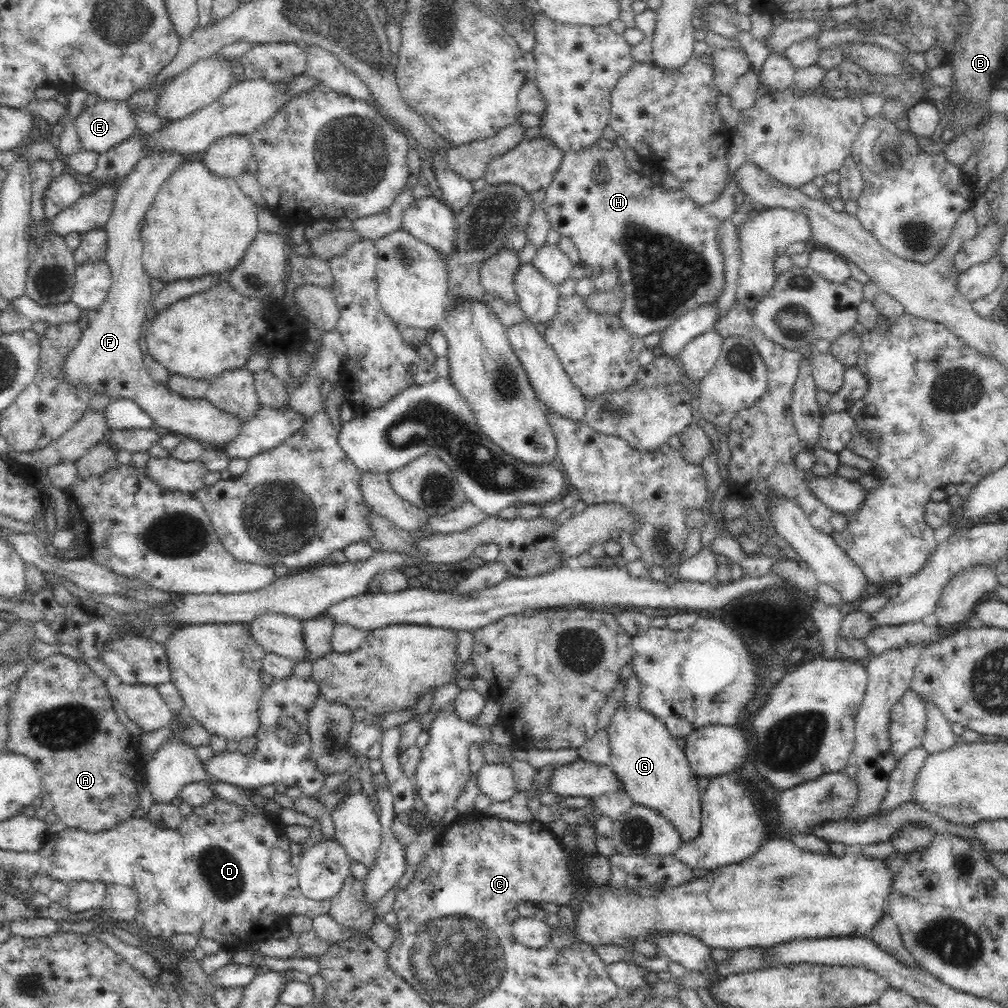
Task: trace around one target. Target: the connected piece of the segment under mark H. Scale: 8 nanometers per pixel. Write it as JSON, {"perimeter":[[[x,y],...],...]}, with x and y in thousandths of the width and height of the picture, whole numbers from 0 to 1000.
{"perimeter":[[[727,128],[728,133],[726,133],[726,139],[724,139],[724,147],[722,147],[722,157],[723,162],[723,175],[725,175],[725,183],[718,188],[714,194],[707,198],[704,202],[699,202],[698,204],[690,203],[687,195],[680,193],[675,188],[663,188],[658,184],[649,183],[646,179],[634,171],[629,171],[624,163],[621,161],[619,153],[613,145],[601,139],[601,137],[596,137],[589,145],[581,147],[581,149],[575,149],[575,151],[560,151],[558,156],[558,163],[548,179],[548,183],[542,187],[541,196],[536,201],[535,204],[539,205],[542,216],[547,222],[547,226],[550,226],[556,235],[562,235],[567,238],[567,241],[571,244],[574,251],[575,262],[578,264],[585,264],[585,266],[591,266],[595,264],[599,268],[610,268],[614,270],[612,274],[612,282],[618,290],[618,301],[616,302],[615,308],[613,310],[616,322],[627,331],[637,335],[642,331],[647,331],[647,329],[658,328],[662,323],[665,323],[669,317],[674,313],[681,312],[681,310],[700,303],[710,303],[714,292],[718,286],[718,253],[713,246],[713,234],[714,224],[718,222],[718,218],[726,216],[726,212],[733,208],[733,205],[728,201],[728,192],[732,189],[732,184],[728,180],[728,171],[736,165],[736,163],[741,162],[741,155],[739,152],[739,146],[736,140],[736,136],[732,133],[732,129]]]}

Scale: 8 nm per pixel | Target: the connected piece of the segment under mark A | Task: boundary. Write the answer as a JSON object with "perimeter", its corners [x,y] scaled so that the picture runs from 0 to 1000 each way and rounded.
{"perimeter":[[[52,649],[38,658],[34,658],[20,673],[18,679],[18,687],[14,688],[10,698],[7,701],[9,708],[9,726],[10,732],[6,736],[6,744],[16,748],[23,748],[34,756],[39,769],[41,770],[41,784],[39,791],[42,793],[42,798],[48,804],[58,810],[58,813],[65,817],[67,820],[75,820],[87,825],[101,825],[108,821],[121,816],[123,813],[131,811],[133,804],[138,801],[138,790],[136,785],[136,777],[134,771],[139,767],[139,755],[136,751],[136,734],[125,724],[118,716],[117,710],[111,699],[109,688],[105,684],[104,676],[89,664],[87,659],[84,659],[79,653],[69,653],[63,649]]]}

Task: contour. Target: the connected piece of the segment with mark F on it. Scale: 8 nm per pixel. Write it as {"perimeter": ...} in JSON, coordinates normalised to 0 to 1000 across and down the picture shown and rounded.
{"perimeter":[[[147,152],[139,156],[132,171],[129,171],[121,184],[116,188],[114,194],[114,203],[107,220],[102,224],[107,236],[107,248],[104,259],[108,262],[110,268],[110,285],[103,299],[103,302],[95,308],[88,309],[87,314],[89,320],[80,329],[75,343],[66,351],[61,363],[63,378],[73,384],[81,384],[87,390],[103,391],[110,396],[127,395],[135,399],[147,413],[151,414],[152,421],[159,425],[167,425],[171,429],[188,435],[190,437],[208,438],[213,441],[222,441],[234,435],[238,424],[242,421],[231,411],[226,411],[217,405],[214,405],[203,395],[198,397],[188,397],[175,391],[167,386],[166,381],[155,380],[151,376],[147,366],[143,363],[143,349],[139,346],[138,334],[142,331],[142,320],[144,319],[145,308],[147,308],[149,295],[152,293],[149,285],[149,273],[143,268],[140,255],[142,252],[142,243],[140,242],[140,224],[143,220],[145,209],[155,191],[161,186],[161,183],[173,173],[175,167],[181,163],[181,154],[175,152]]]}

